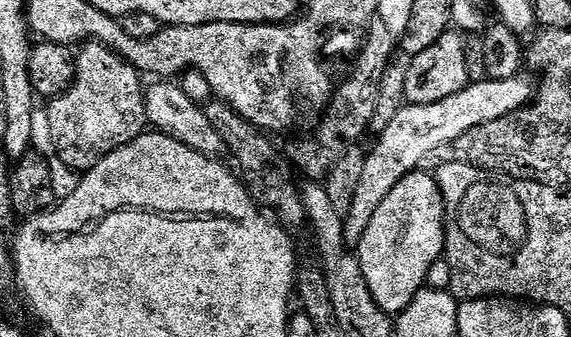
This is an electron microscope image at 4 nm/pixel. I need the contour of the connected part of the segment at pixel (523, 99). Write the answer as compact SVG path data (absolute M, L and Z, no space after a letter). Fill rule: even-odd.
M519 72L511 78L491 77L485 82L471 82L456 92L456 96L448 96L448 100L440 100L436 104L406 104L395 109L378 143L366 154L360 185L356 187L356 196L352 198L352 208L344 218L347 227L364 228L372 224L372 216L376 216L376 208L384 204L388 192L392 192L392 188L396 188L404 176L419 169L429 154L436 153L438 149L439 153L443 148L451 146L460 136L464 136L464 132L472 132L472 128L480 128L480 124L492 124L492 120L500 120L529 106L535 97L536 82Z

